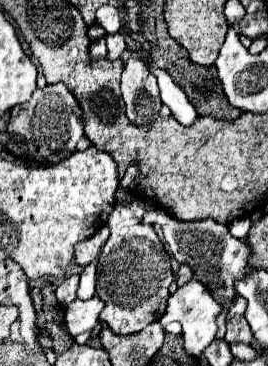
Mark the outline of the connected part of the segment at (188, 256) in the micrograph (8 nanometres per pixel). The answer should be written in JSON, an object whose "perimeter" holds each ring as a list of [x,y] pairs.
{"perimeter":[[[148,210],[145,211],[142,219],[144,224],[159,224],[164,232],[164,246],[168,250],[168,254],[178,260],[180,264],[188,264],[194,272],[194,276],[208,286],[208,290],[212,292],[212,296],[224,306],[222,314],[218,316],[218,331],[216,339],[222,340],[226,332],[226,310],[232,304],[232,300],[236,298],[236,290],[234,290],[234,280],[244,278],[246,276],[246,258],[250,256],[248,246],[236,238],[232,238],[228,234],[228,226],[220,224],[212,218],[204,218],[204,220],[194,220],[194,222],[182,222],[172,218],[170,214],[166,214],[164,210]]]}

